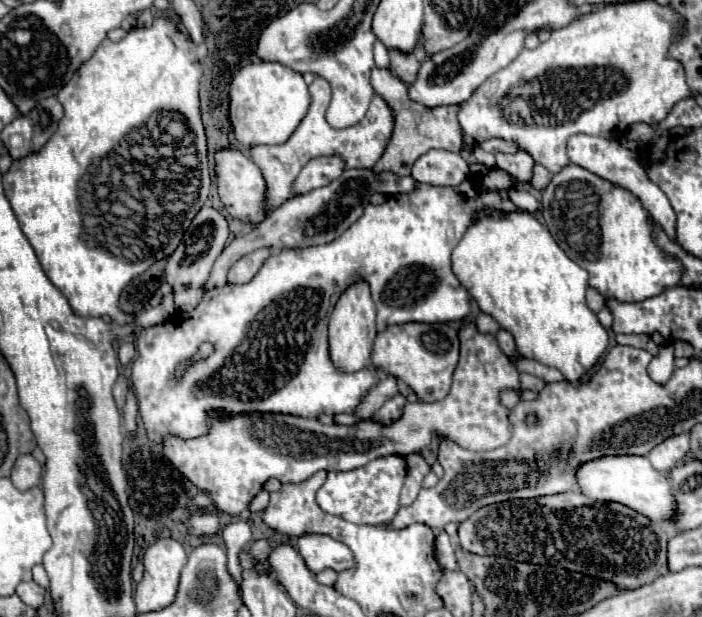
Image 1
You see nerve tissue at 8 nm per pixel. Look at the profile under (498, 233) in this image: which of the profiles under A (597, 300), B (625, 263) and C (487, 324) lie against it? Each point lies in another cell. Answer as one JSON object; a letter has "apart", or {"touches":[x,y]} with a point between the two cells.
{"A":{"touches":[587,303]},"B":{"touches":[564,251]},"C":{"touches":[492,317]}}

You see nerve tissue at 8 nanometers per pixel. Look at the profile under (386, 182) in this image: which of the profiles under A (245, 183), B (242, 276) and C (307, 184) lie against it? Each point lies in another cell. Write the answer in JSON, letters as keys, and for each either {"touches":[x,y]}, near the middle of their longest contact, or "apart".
{"A":{"touches":[264,218]},"B":{"touches":[242,256]},"C":{"touches":[321,186]}}

